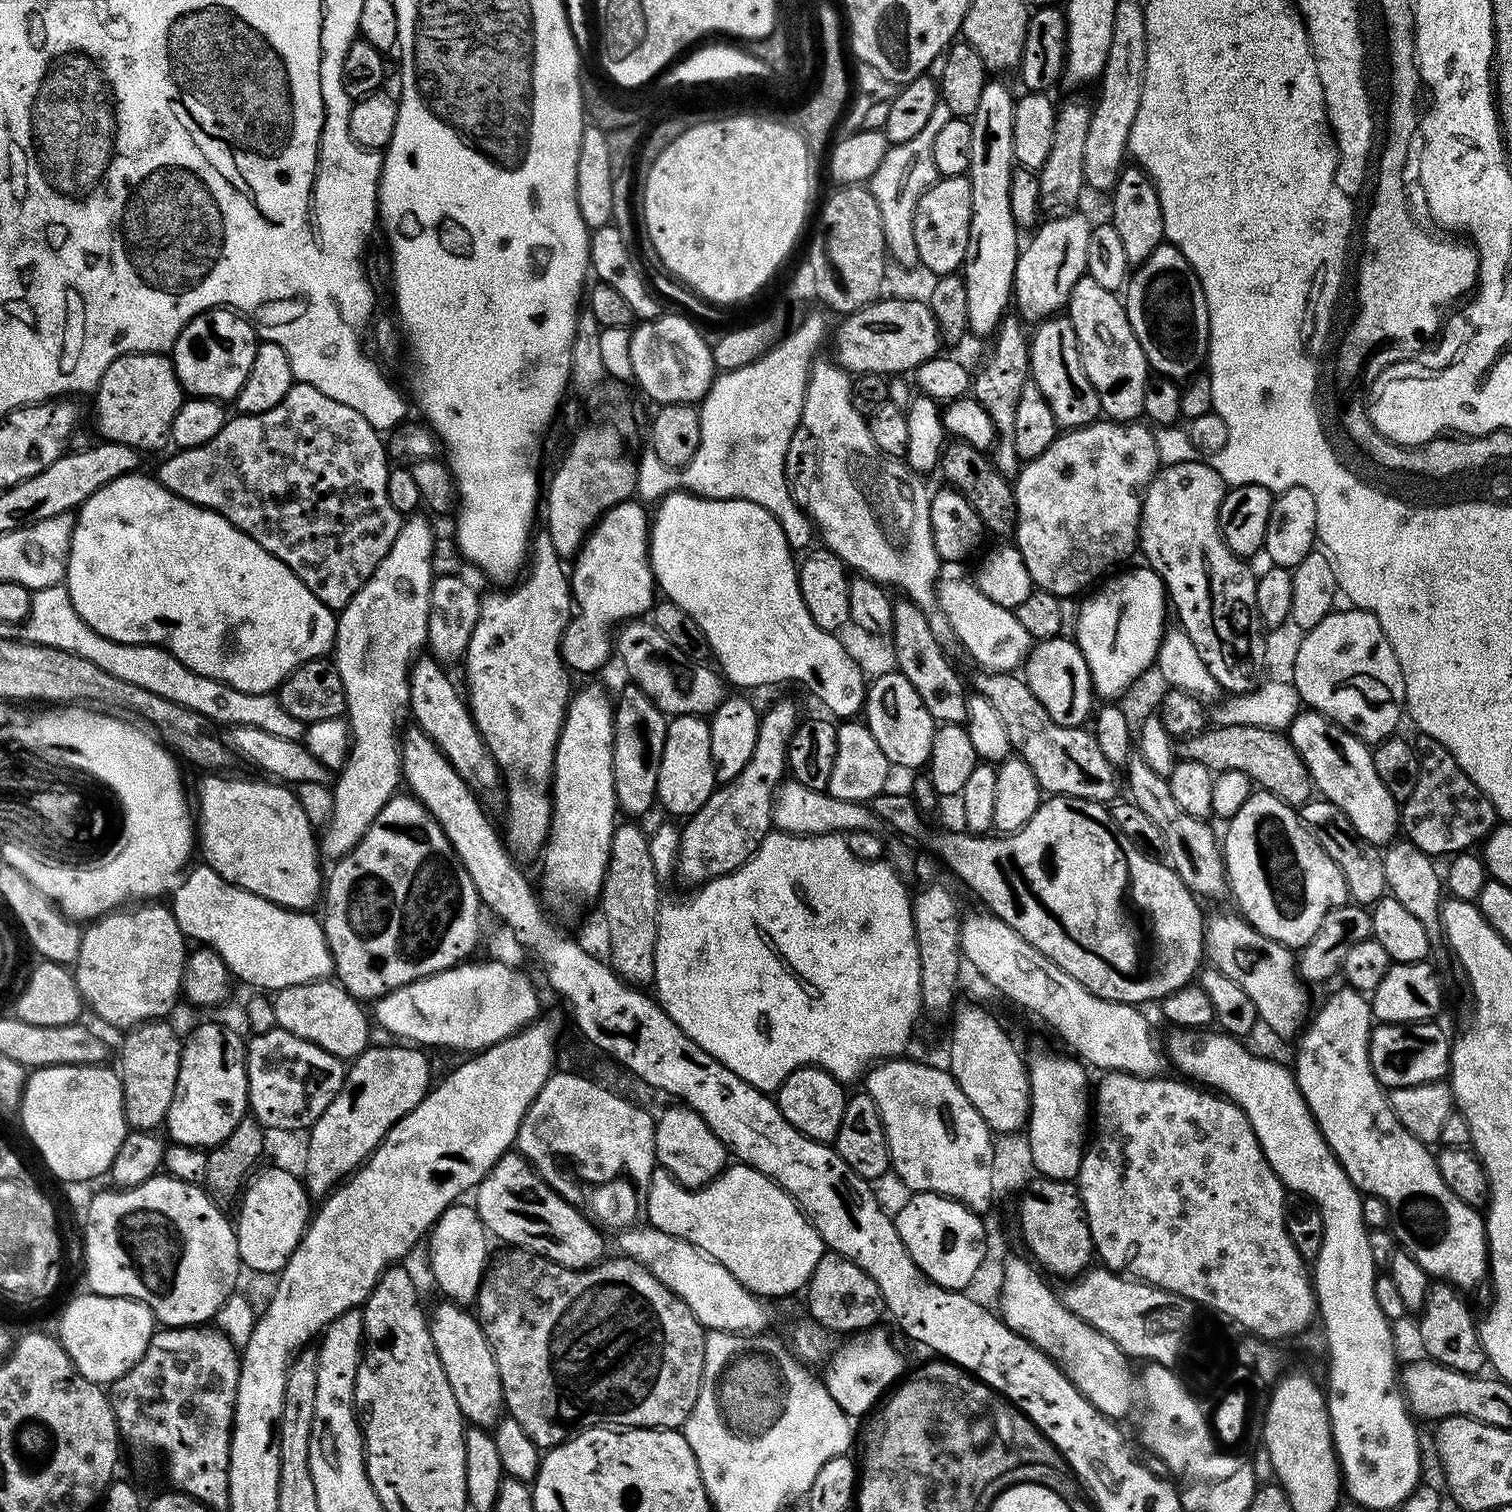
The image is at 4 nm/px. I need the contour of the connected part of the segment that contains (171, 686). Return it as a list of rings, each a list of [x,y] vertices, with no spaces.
[[[63,583],[49,588],[37,588],[32,592],[30,614],[19,625],[18,636],[28,644],[66,650],[78,658],[86,658],[94,662],[94,666],[106,670],[106,674],[114,674],[114,678],[122,682],[134,682],[134,686],[142,686],[142,690],[150,690],[150,694],[158,694],[158,698],[170,698],[170,702],[178,702],[178,706],[194,710],[217,725],[257,727],[280,738],[297,741],[304,735],[306,726],[301,720],[294,718],[294,714],[286,714],[275,695],[234,690],[214,678],[194,674],[194,670],[182,666],[182,662],[178,662],[174,654],[170,654],[165,648],[157,648],[154,644],[134,644],[130,650],[126,650],[126,645],[122,642],[114,642],[98,634],[82,619],[78,610],[74,610],[72,600],[68,597],[68,589]]]

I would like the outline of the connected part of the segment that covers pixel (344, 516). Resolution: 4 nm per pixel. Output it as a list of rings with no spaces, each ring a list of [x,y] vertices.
[[[293,383],[286,398],[282,398],[282,402],[274,406],[274,410],[266,410],[262,414],[250,414],[249,416],[233,415],[224,423],[222,430],[218,430],[214,438],[210,438],[210,442],[193,448],[182,448],[173,453],[173,456],[166,457],[161,462],[160,469],[154,472],[155,479],[159,480],[162,487],[186,502],[197,504],[199,508],[208,508],[211,512],[222,514],[226,522],[230,522],[235,528],[242,530],[250,538],[254,538],[258,546],[262,546],[267,552],[274,554],[274,558],[281,560],[325,606],[333,610],[346,607],[350,598],[358,594],[358,590],[370,578],[370,574],[374,574],[378,562],[382,562],[382,558],[390,554],[390,546],[394,546],[394,538],[398,538],[402,513],[394,510],[394,506],[390,506],[390,494],[386,494],[390,453],[381,433],[377,432],[374,426],[370,426],[370,422],[366,422],[366,418],[362,418],[358,410],[350,410],[350,406],[342,402],[334,402],[334,398],[322,394],[322,390],[309,384]]]

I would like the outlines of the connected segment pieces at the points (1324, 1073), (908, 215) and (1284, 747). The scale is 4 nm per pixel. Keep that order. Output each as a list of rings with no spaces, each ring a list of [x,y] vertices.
[[[1340,986],[1340,989],[1317,1012],[1315,1009],[1311,1013],[1306,1027],[1299,1033],[1298,1041],[1300,1040],[1300,1045],[1296,1048],[1296,1068],[1294,1067],[1296,1085],[1306,1102],[1306,1106],[1310,1110],[1310,1114],[1322,1130],[1322,1134],[1326,1138],[1330,1150],[1338,1158],[1342,1170],[1346,1170],[1350,1182],[1354,1182],[1354,1186],[1359,1188],[1364,1196],[1377,1196],[1378,1198],[1382,1198],[1382,1202],[1386,1202],[1391,1234],[1403,1252],[1410,1254],[1410,1258],[1414,1258],[1414,1262],[1418,1262],[1418,1266],[1422,1266],[1422,1270],[1426,1270],[1429,1277],[1435,1278],[1437,1281],[1447,1282],[1452,1287],[1461,1290],[1476,1288],[1483,1280],[1485,1283],[1486,1277],[1489,1275],[1488,1233],[1486,1231],[1485,1217],[1477,1209],[1470,1207],[1466,1202],[1462,1202],[1462,1198],[1458,1198],[1458,1194],[1454,1194],[1454,1190],[1450,1190],[1450,1186],[1446,1186],[1446,1182],[1442,1182],[1442,1174],[1438,1174],[1438,1166],[1436,1165],[1433,1149],[1429,1145],[1422,1143],[1418,1138],[1414,1138],[1414,1134],[1410,1134],[1410,1130],[1406,1130],[1402,1126],[1402,1122],[1398,1122],[1392,1105],[1388,1103],[1385,1089],[1381,1087],[1378,1078],[1374,1076],[1374,1070],[1371,1069],[1370,1058],[1368,1057],[1368,1043],[1371,1040],[1373,1027],[1372,1005],[1369,997],[1365,993],[1355,992],[1353,988]]]
[[[943,102],[934,106],[934,114],[930,114],[930,122],[915,138],[905,144],[893,144],[888,149],[886,158],[878,165],[878,170],[866,181],[866,187],[872,192],[881,210],[885,242],[889,257],[903,268],[919,265],[917,246],[914,244],[913,218],[916,203],[931,184],[936,183],[936,167],[934,166],[934,138],[938,130],[946,126],[950,119]]]
[[[1221,723],[1220,728],[1205,727],[1203,732],[1195,732],[1192,736],[1185,736],[1179,741],[1178,756],[1181,760],[1193,760],[1202,762],[1206,770],[1213,774],[1225,772],[1226,770],[1242,770],[1242,774],[1250,777],[1253,785],[1261,789],[1273,792],[1282,802],[1293,806],[1305,804],[1307,800],[1313,799],[1314,785],[1298,750],[1292,745],[1291,740],[1283,731],[1275,728],[1265,728],[1259,724],[1225,724]]]

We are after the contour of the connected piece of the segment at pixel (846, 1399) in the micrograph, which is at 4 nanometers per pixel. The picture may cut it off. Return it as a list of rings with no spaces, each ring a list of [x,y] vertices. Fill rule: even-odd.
[[[869,1330],[849,1339],[852,1341],[842,1345],[824,1368],[824,1387],[830,1398],[834,1398],[834,1402],[838,1402],[840,1409],[850,1418],[867,1417],[877,1407],[881,1397],[901,1379],[900,1371],[904,1368],[904,1360],[900,1357],[899,1350],[888,1341],[887,1334],[880,1331]]]

